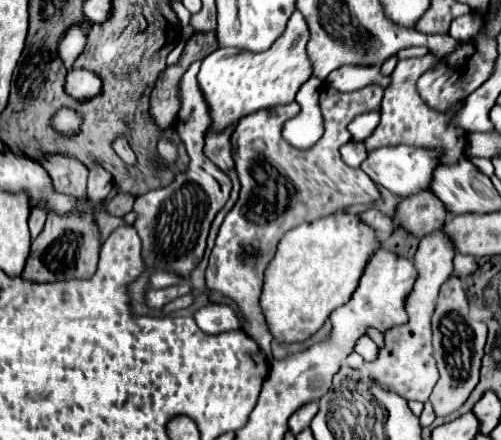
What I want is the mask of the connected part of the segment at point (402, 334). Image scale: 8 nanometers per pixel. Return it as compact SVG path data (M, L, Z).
M440 231L430 233L422 237L420 247L416 251L414 267L418 271L416 283L406 299L406 313L408 313L408 323L390 327L384 335L388 337L384 341L384 347L380 347L378 357L374 361L364 361L366 371L386 385L390 391L398 393L404 399L416 399L416 401L426 401L438 381L438 371L436 371L436 361L432 359L432 327L430 327L430 317L434 311L434 299L438 297L440 285L452 275L452 259L454 259L454 247L448 241L446 235Z

